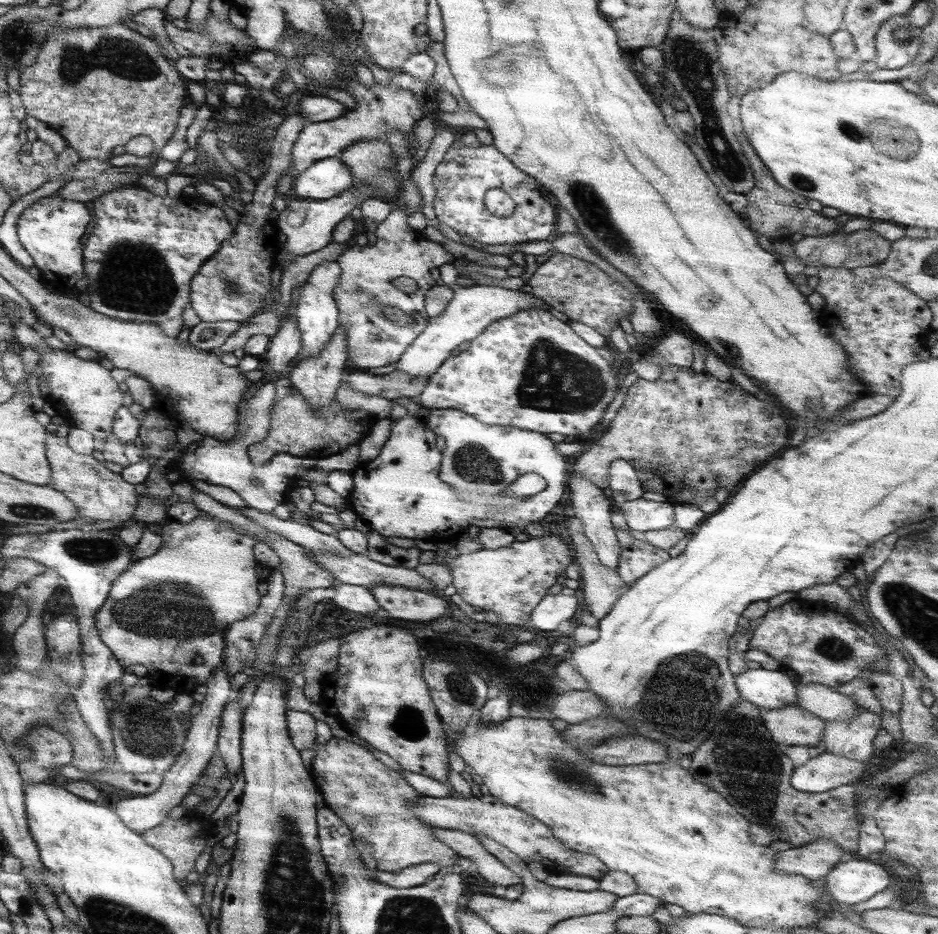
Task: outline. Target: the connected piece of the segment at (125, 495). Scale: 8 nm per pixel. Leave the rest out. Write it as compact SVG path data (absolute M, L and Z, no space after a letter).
M47 431L46 444L46 456L51 466L51 481L48 485L68 497L68 501L76 507L78 518L114 522L118 524L118 528L131 523L138 504L136 486L124 482L120 474L114 474L105 468L104 463L92 455L74 452L68 446L67 439L61 439Z

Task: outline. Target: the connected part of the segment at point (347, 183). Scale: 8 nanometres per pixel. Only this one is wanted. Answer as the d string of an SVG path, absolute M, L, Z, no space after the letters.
M338 157L319 159L304 172L295 174L294 198L329 200L355 186L352 173Z

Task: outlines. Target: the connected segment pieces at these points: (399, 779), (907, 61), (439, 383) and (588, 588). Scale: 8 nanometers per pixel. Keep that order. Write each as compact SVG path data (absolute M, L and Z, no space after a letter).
M333 736L324 746L316 750L309 771L318 792L322 793L326 806L348 825L353 840L363 840L371 846L377 870L400 872L403 868L425 862L439 864L441 868L451 867L460 858L446 843L436 838L436 828L433 829L413 813L412 806L421 794L414 790L398 771L384 765L367 748L348 739Z
M907 16L896 17L888 19L882 27L878 27L875 48L876 57L873 62L879 66L879 68L888 68L888 70L894 70L894 68L902 68L906 65L911 65L914 58L918 56L920 52L920 41L914 40L912 37L904 44L894 37L894 30L904 27L908 27Z
M529 308L522 312L517 312L514 316L495 320L489 324L476 338L470 341L470 347L466 351L462 351L457 356L451 355L437 368L427 380L424 390L417 396L419 404L424 408L431 410L438 409L456 409L470 416L476 420L487 424L488 426L500 425L505 427L521 428L530 432L541 432L542 434L563 434L568 439L578 441L582 437L588 436L590 430L598 424L604 416L608 404L614 400L617 390L620 387L621 375L617 372L615 365L611 365L604 359L597 351L596 347L586 343L581 339L574 330L564 322L552 315L549 310L542 308Z
M571 532L570 540L572 540L572 546L574 546L574 563L577 564L581 570L582 592L584 592L586 609L588 609L588 612L590 612L596 620L605 618L618 601L618 598L620 598L630 586L621 579L616 569L608 568L598 560L596 551L592 548L592 544L590 544L586 537L582 535L582 532Z

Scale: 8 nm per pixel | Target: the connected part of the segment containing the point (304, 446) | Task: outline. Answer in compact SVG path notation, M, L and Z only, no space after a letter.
M290 387L289 391L271 408L271 421L267 437L260 443L249 446L250 461L256 466L268 463L276 453L300 459L324 459L346 450L359 443L375 425L376 421L369 415L361 416L356 411L344 410L335 400L327 409L311 409L305 398Z

